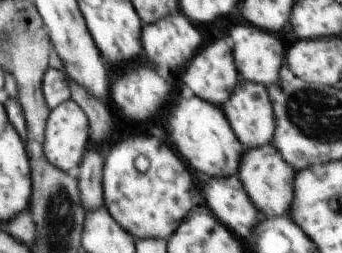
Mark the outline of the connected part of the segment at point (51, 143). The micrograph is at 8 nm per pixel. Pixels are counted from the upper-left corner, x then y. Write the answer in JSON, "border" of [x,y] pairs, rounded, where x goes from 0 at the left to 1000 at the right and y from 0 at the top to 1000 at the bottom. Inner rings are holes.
{"border":[[[208,387],[143,439],[132,498],[129,609],[190,684],[240,640],[263,577],[263,482]]]}

